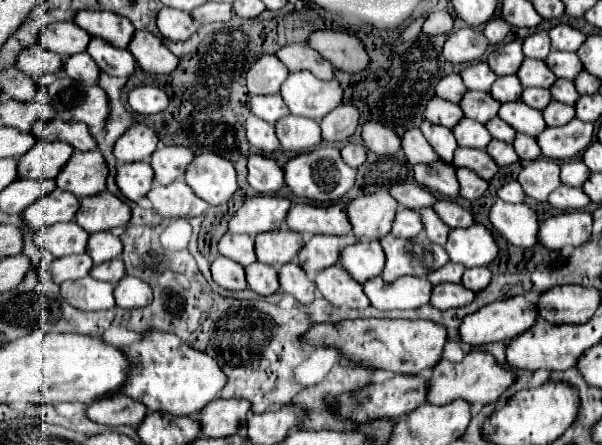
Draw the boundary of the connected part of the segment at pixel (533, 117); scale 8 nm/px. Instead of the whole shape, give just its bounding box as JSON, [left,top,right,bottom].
[498,101,544,137]

